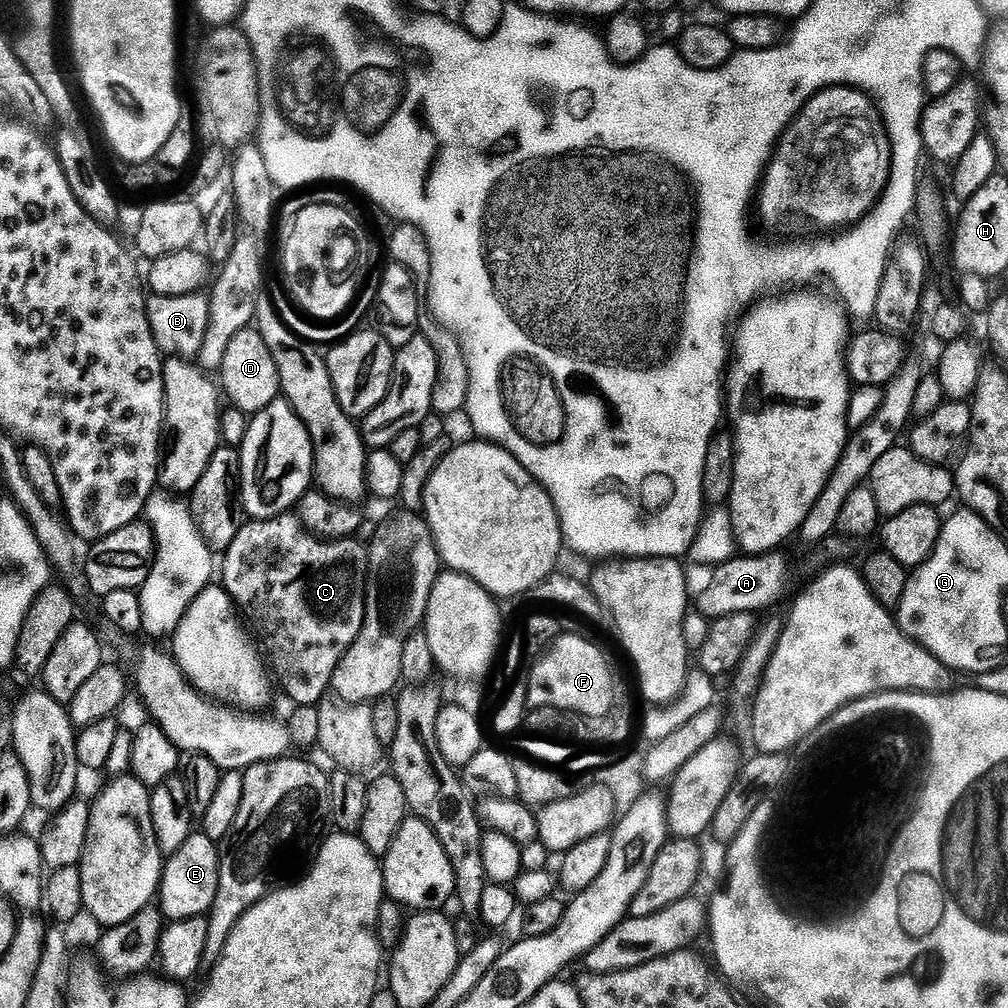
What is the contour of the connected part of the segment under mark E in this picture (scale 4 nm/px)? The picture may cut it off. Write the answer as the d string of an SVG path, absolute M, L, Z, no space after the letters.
M196 830L173 856L164 861L164 872L160 875L158 907L168 922L190 920L212 911L212 903L218 894L218 866L220 850L217 841Z

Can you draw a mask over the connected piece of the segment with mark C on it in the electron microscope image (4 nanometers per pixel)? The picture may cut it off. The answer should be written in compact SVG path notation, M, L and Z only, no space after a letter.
M285 514L275 516L272 520L249 519L247 522L241 523L234 542L230 542L228 551L223 553L224 580L222 580L222 587L228 591L233 604L238 606L239 615L243 617L247 627L254 633L255 639L270 665L270 672L275 683L279 687L280 684L284 687L285 692L295 705L317 705L323 699L325 695L323 692L327 693L329 691L332 676L336 673L336 669L340 667L340 660L361 631L361 623L364 620L364 594L366 591L366 548L363 543L359 544L358 541L359 539L356 538L335 542L321 540L305 530L295 515Z

